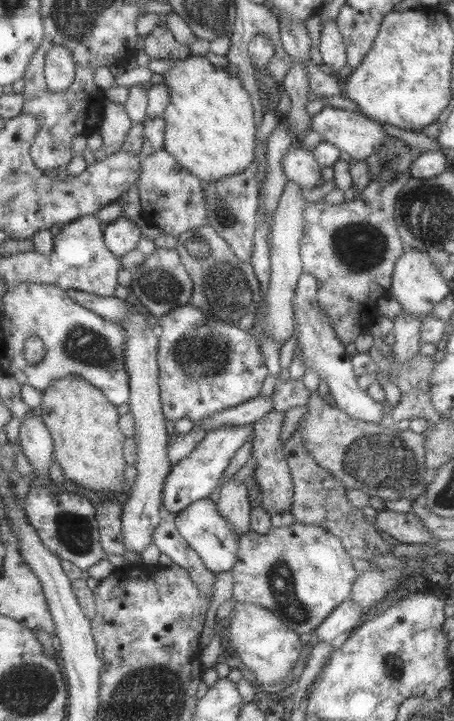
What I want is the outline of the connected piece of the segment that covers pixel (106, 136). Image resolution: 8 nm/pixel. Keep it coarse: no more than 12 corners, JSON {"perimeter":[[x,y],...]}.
{"perimeter":[[107,102],[105,150],[119,153],[133,126],[125,104]]}

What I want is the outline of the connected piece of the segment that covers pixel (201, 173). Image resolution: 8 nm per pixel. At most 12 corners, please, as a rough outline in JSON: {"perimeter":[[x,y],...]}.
{"perimeter":[[202,55],[163,76],[164,150],[205,184],[256,160],[243,81]]}

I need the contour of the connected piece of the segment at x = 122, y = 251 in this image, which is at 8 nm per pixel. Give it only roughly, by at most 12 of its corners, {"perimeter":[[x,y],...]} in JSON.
{"perimeter":[[125,215],[106,225],[119,259],[136,250],[141,227]]}

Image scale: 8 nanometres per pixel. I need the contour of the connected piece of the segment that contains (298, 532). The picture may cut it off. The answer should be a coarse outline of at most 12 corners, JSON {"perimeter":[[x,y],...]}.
{"perimeter":[[327,528],[240,538],[234,599],[314,635],[360,575]]}

